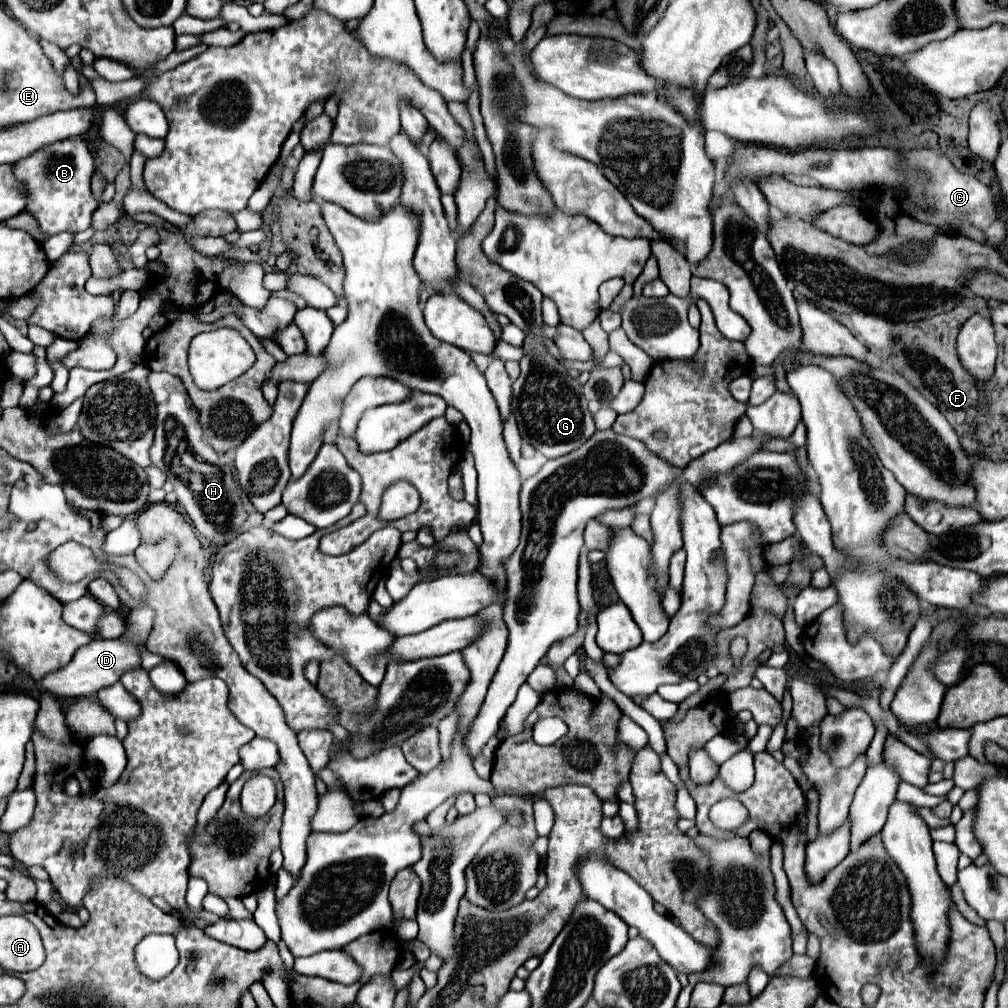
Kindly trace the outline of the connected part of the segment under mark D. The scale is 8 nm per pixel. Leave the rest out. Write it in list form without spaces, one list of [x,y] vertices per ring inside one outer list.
[[[125,636],[115,638],[115,640],[107,640],[107,638],[97,638],[93,642],[89,642],[87,646],[79,648],[73,656],[73,660],[63,666],[61,670],[47,674],[41,680],[41,686],[47,688],[49,692],[55,692],[57,696],[65,696],[65,698],[79,698],[79,696],[95,696],[99,688],[103,686],[113,686],[115,682],[119,682],[119,678],[133,668],[141,668],[141,650],[145,648],[145,644],[135,644],[131,640],[127,640]]]

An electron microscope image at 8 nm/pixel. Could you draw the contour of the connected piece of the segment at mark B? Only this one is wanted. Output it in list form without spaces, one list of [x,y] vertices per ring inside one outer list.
[[[71,138],[71,140],[61,140],[55,142],[39,152],[35,152],[29,158],[19,160],[15,166],[15,176],[27,184],[29,188],[29,204],[27,210],[37,218],[41,230],[47,236],[59,234],[59,232],[83,232],[91,226],[91,216],[95,212],[95,208],[99,206],[99,202],[93,198],[91,194],[91,176],[93,176],[93,154],[91,148],[87,144],[85,138]]]

